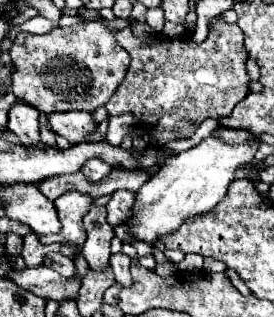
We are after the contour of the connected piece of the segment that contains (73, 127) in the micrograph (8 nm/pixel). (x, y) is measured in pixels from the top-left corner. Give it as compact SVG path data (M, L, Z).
M64 112L64 114L48 114L50 128L64 136L68 142L86 142L88 136L96 134L98 122L88 112Z

